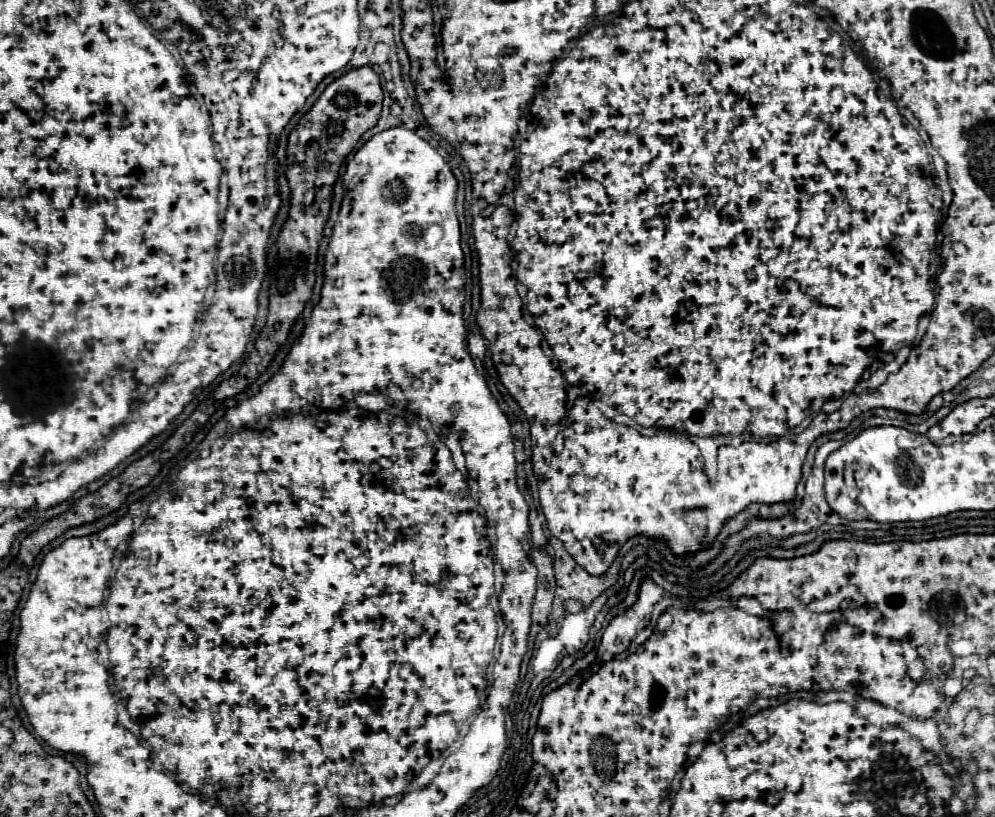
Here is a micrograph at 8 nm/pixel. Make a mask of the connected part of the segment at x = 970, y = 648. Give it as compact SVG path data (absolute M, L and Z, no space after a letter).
M961 639L956 642L952 642L949 646L949 649L954 658L966 657L975 651L975 646L971 641Z

